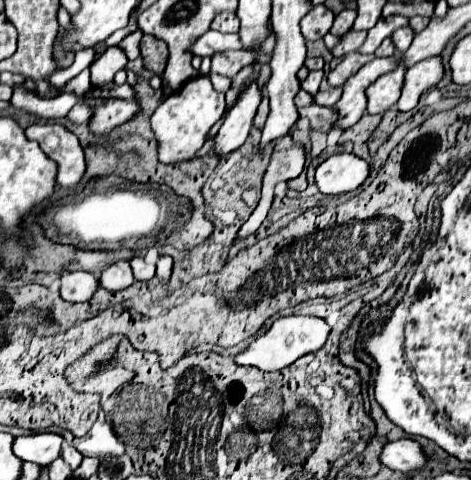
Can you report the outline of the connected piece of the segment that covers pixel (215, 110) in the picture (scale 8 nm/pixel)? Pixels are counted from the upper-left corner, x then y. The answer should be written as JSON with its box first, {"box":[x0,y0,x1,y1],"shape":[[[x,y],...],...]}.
{"box":[152,76,224,164],"shape":[[[196,76],[178,92],[172,92],[152,114],[152,130],[156,132],[156,140],[160,146],[160,162],[168,164],[194,158],[196,152],[204,146],[210,128],[222,118],[224,110],[224,94],[214,90],[208,76]]]}

